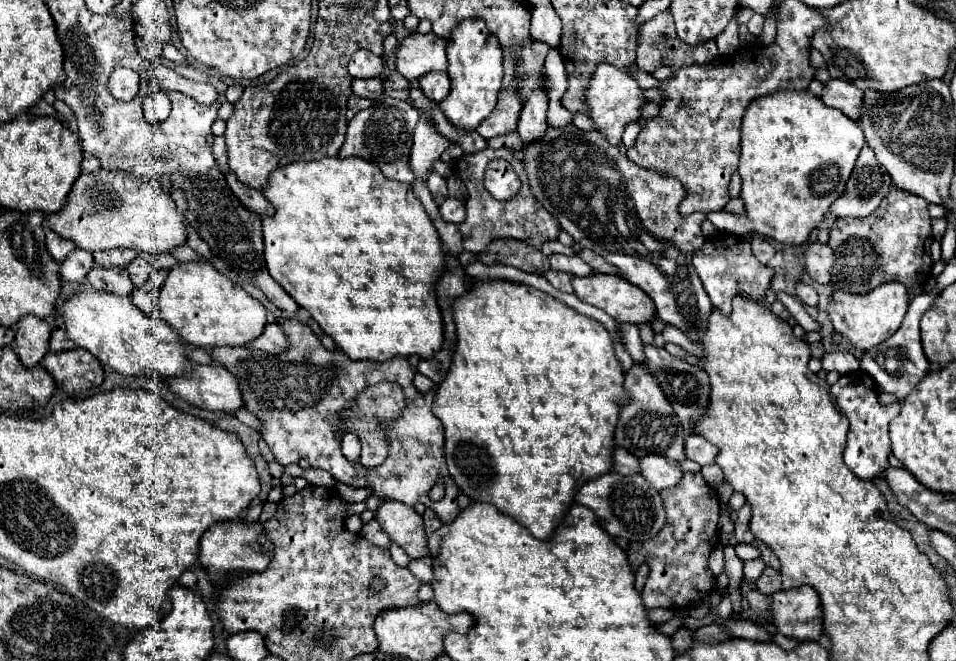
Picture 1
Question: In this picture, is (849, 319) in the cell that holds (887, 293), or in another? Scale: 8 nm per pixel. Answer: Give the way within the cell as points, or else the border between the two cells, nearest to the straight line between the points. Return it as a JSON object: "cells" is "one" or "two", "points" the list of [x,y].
{"cells":"one","points":[[872,312]]}

